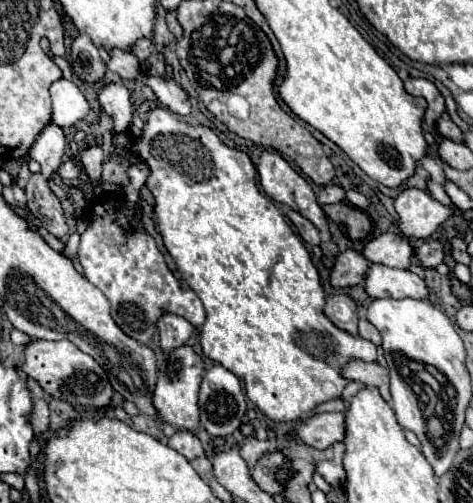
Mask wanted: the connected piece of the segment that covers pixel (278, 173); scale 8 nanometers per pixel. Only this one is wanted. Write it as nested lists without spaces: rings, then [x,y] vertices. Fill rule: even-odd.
[[[263,151],[259,157],[257,173],[263,191],[271,199],[289,205],[327,235],[327,219],[315,199],[313,189],[279,153]]]

